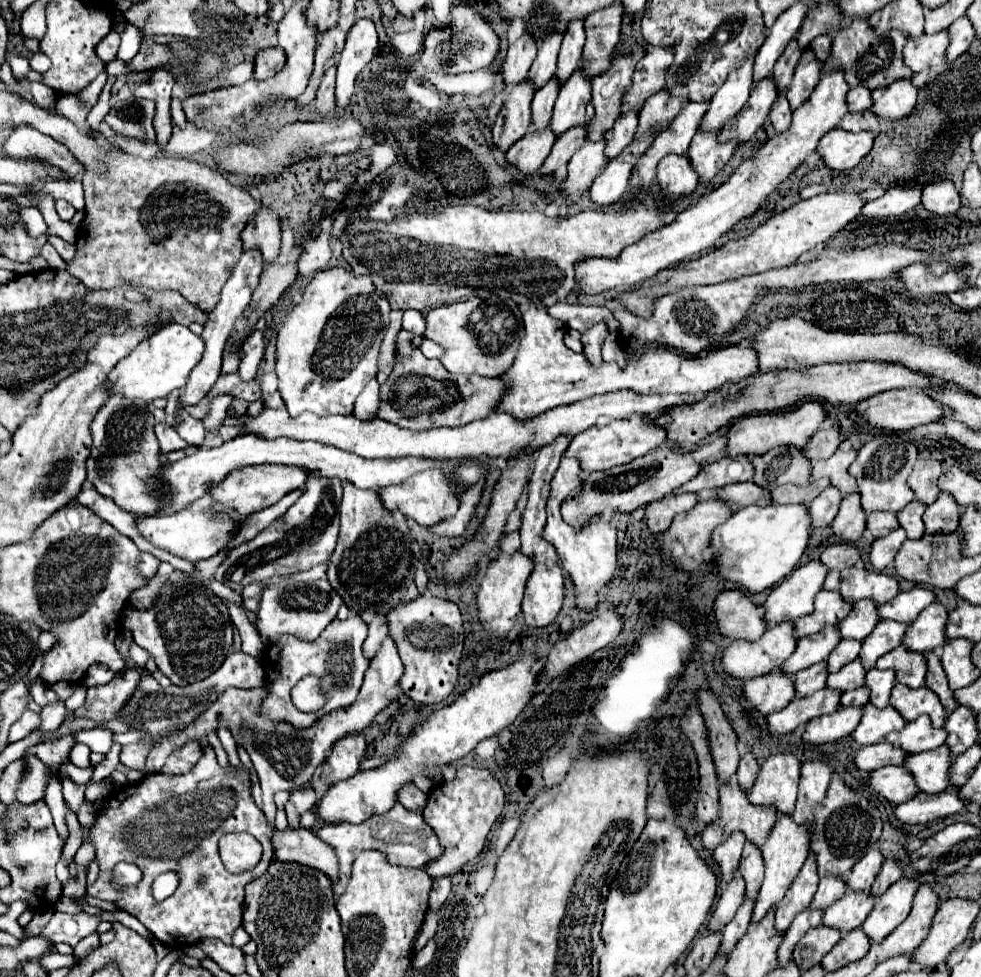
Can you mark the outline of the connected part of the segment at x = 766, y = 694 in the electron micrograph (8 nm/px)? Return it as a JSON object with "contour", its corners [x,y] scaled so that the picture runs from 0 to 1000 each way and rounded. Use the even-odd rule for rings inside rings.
{"contour":[[[785,688],[769,696],[760,696],[756,702],[756,712],[767,721],[769,727],[783,733],[785,729],[797,727],[809,714],[807,692],[797,692],[797,688]]]}

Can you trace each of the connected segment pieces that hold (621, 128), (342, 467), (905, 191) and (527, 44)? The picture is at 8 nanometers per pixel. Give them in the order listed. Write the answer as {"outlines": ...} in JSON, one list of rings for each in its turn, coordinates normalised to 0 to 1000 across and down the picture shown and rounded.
{"outlines":[[[[640,115],[628,123],[628,127],[624,131],[626,141],[620,143],[618,151],[616,151],[620,164],[626,164],[644,145],[648,129],[650,129],[650,115]]],[[[247,444],[241,446],[234,452],[228,452],[222,459],[196,459],[190,463],[190,467],[177,475],[169,473],[167,475],[167,483],[165,483],[165,491],[177,499],[175,508],[167,508],[167,518],[165,518],[165,526],[173,526],[173,524],[181,524],[188,522],[196,512],[212,506],[212,493],[224,491],[226,487],[230,487],[234,481],[245,479],[245,477],[259,477],[259,475],[287,475],[287,477],[304,477],[304,479],[312,479],[316,485],[328,487],[328,489],[345,489],[347,493],[357,493],[363,499],[371,499],[371,502],[381,502],[387,497],[400,497],[400,495],[408,495],[414,489],[418,489],[420,485],[426,485],[430,481],[436,479],[449,479],[453,481],[459,489],[463,487],[463,483],[467,483],[467,477],[471,475],[471,471],[434,471],[434,469],[424,469],[424,467],[412,467],[412,469],[383,469],[383,471],[373,471],[369,467],[363,467],[359,463],[351,463],[347,459],[334,456],[334,454],[326,454],[326,452],[306,452],[306,450],[298,450],[298,448],[281,448],[281,450],[271,450],[265,448],[261,444]]],[[[940,190],[932,192],[907,192],[899,203],[885,207],[879,211],[881,223],[905,223],[905,221],[917,221],[926,215],[930,215],[934,209],[938,209]]],[[[530,37],[516,53],[516,59],[510,68],[514,86],[530,86],[536,82],[540,66],[546,57],[546,45],[540,41],[540,37]]]]}

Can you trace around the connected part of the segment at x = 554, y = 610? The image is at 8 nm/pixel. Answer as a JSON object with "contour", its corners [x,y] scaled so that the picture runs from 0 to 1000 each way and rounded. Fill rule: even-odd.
{"contour":[[[569,446],[569,450],[561,452],[557,459],[552,459],[552,463],[548,463],[546,475],[544,475],[544,483],[538,491],[538,514],[536,520],[532,524],[532,536],[530,536],[530,565],[534,569],[540,569],[544,575],[544,583],[538,592],[536,598],[536,606],[534,606],[534,616],[532,616],[532,628],[538,641],[559,641],[567,635],[571,622],[573,622],[573,614],[575,614],[575,590],[573,590],[573,581],[569,577],[569,569],[565,565],[565,559],[561,555],[557,555],[552,551],[552,542],[557,536],[557,512],[559,512],[559,504],[561,504],[561,491],[571,475],[571,469],[575,465],[575,459],[581,454],[583,446]]]}

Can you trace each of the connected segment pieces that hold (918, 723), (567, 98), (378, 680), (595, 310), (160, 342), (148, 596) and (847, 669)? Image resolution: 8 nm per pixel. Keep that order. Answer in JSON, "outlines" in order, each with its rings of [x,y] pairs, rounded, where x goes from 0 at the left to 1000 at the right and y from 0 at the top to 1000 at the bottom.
{"outlines":[[[[936,733],[932,739],[926,739],[919,747],[907,749],[901,759],[911,762],[913,766],[919,766],[926,772],[942,770],[942,768],[952,768],[960,764],[964,757],[964,749],[960,745],[948,745],[948,735],[946,733]]],[[[589,72],[581,82],[571,90],[569,102],[565,106],[565,117],[561,123],[561,133],[565,139],[573,139],[585,129],[597,125],[597,106],[601,104],[601,82]]],[[[398,651],[391,653],[387,667],[383,669],[383,673],[379,676],[373,692],[371,692],[371,700],[367,704],[367,710],[363,714],[363,719],[357,725],[349,725],[349,727],[340,727],[332,733],[328,733],[328,737],[324,737],[320,743],[314,745],[300,745],[294,739],[279,739],[271,733],[265,731],[267,725],[267,716],[271,716],[271,704],[257,704],[257,706],[247,706],[247,704],[232,704],[206,733],[202,739],[194,741],[194,745],[188,747],[186,751],[186,759],[183,764],[192,762],[192,757],[206,757],[210,755],[214,749],[222,747],[222,745],[230,745],[236,749],[239,757],[243,764],[247,764],[255,776],[257,782],[261,786],[265,805],[267,805],[267,813],[269,813],[269,833],[275,841],[275,845],[279,843],[279,835],[281,835],[281,825],[277,823],[277,815],[283,809],[300,809],[300,807],[308,807],[316,800],[320,788],[330,780],[334,768],[338,766],[338,762],[343,757],[347,757],[353,751],[359,751],[363,747],[371,747],[381,733],[396,723],[396,716],[391,714],[393,706],[406,702],[406,694],[410,692],[412,682],[406,673],[406,665],[404,659],[398,655]]],[[[571,309],[571,311],[561,313],[559,321],[575,328],[581,336],[585,336],[591,341],[610,330],[616,330],[622,342],[630,342],[630,328],[616,313],[581,313],[577,309]]],[[[171,332],[161,340],[153,342],[141,352],[128,366],[124,366],[110,385],[110,401],[124,403],[133,409],[155,411],[159,407],[171,405],[177,397],[188,397],[194,385],[194,379],[206,366],[208,352],[204,344],[194,340],[194,336],[183,332]]],[[[165,575],[161,585],[159,585],[159,590],[153,594],[153,598],[149,602],[143,602],[141,606],[137,606],[137,610],[133,612],[135,620],[139,624],[153,624],[157,620],[163,604],[165,604],[165,600],[171,596],[175,585],[177,585],[177,581],[173,577],[169,577],[169,575]]],[[[871,676],[871,678],[862,680],[858,686],[850,688],[850,690],[844,690],[842,704],[864,708],[864,706],[877,704],[881,700],[881,692],[883,692],[883,686],[879,684],[879,678]]]]}

